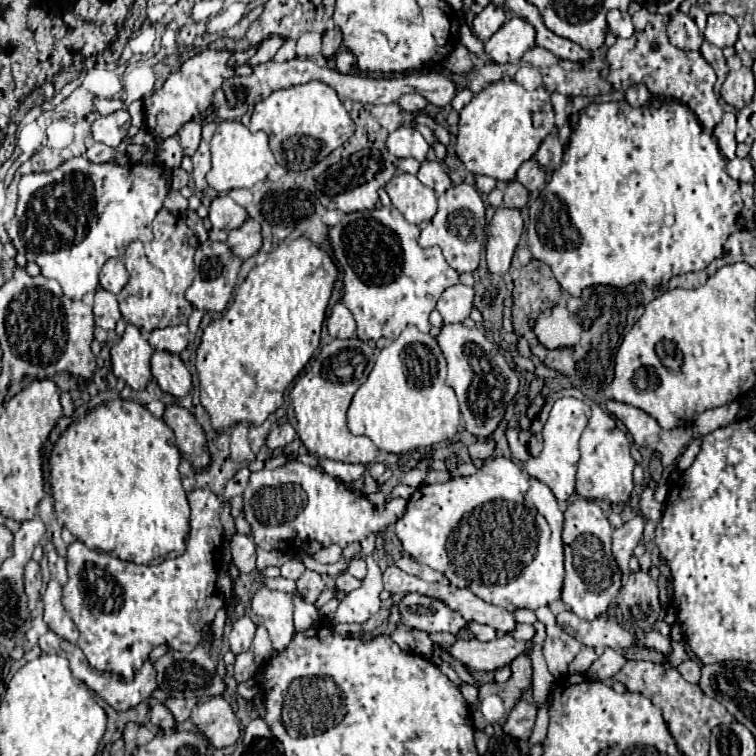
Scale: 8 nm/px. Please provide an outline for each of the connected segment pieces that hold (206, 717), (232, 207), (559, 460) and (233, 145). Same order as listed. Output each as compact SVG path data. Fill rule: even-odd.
M210 697L208 701L198 703L192 709L190 719L218 749L234 745L240 737L240 721L224 697Z
M228 195L224 197L216 197L210 205L210 223L214 229L238 229L238 225L242 225L242 221L246 221L248 213L244 207L240 207L238 203L234 203Z
M562 397L554 403L550 417L544 425L544 449L538 457L530 457L524 463L524 469L530 477L542 481L544 485L550 487L558 503L564 503L572 493L574 493L574 477L576 477L576 463L580 459L578 453L578 439L590 419L590 407L574 397Z
M222 121L210 141L212 151L212 169L206 175L206 181L212 189L218 193L228 193L232 189L250 189L258 181L266 179L268 167L274 167L274 155L268 149L268 137L266 133L250 133L248 127L244 127L240 121Z

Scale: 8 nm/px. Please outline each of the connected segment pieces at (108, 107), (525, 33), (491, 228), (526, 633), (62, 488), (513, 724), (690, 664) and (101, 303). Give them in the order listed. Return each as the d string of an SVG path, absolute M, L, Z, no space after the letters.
M94 99L94 107L100 115L110 115L110 113L122 109L124 103L120 99Z
M520 17L506 21L486 43L486 57L494 63L518 63L522 55L534 47L534 27Z
M496 209L488 225L486 241L486 263L490 273L502 275L510 269L514 249L522 237L524 223L518 209Z
M518 625L518 627L512 631L512 637L516 637L518 641L532 641L534 635L536 635L534 625Z
M126 399L108 401L108 403L100 405L98 409L90 411L86 417L78 419L76 423L72 423L64 431L64 435L60 437L60 441L54 447L54 453L50 457L50 483L52 483L52 497L54 497L56 517L88 549L110 553L110 555L114 555L114 557L118 557L122 561L134 561L138 565L150 565L158 557L166 559L172 553L182 555L186 551L186 537L190 533L190 525L188 525L188 521L190 521L190 507L188 507L186 491L182 487L182 475L178 471L180 459L182 459L180 457L180 451L174 445L174 433L172 433L172 429L162 419L156 419L144 405L140 405L136 401L126 401Z
M518 701L516 707L510 711L506 723L504 723L504 733L516 737L516 739L530 739L532 727L534 727L534 719L536 719L536 707L532 707L526 701Z
M688 659L688 661L680 663L676 669L678 669L678 673L682 673L682 677L684 677L688 683L698 683L698 679L700 679L700 665L698 665L696 661Z
M98 289L96 297L94 297L94 321L96 321L96 325L106 329L106 331L112 331L118 319L120 319L120 309L118 309L116 295L106 291L106 289Z

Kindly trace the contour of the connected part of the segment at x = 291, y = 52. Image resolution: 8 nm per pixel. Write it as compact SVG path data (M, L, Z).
M286 39L282 47L278 50L273 58L273 61L284 62L296 57L295 52L296 41L292 39Z

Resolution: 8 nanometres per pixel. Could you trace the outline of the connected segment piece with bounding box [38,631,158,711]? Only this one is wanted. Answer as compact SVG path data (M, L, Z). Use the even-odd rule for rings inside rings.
M52 631L42 635L39 638L38 644L41 648L41 655L42 653L48 653L48 655L62 655L62 657L66 657L66 659L70 661L70 671L72 671L72 675L74 675L76 679L84 681L92 691L96 691L96 693L98 693L110 707L114 707L116 711L128 711L128 709L136 707L138 703L146 701L146 699L154 693L154 689L158 687L158 683L156 683L156 671L154 671L154 667L152 667L150 661L146 661L146 663L142 665L142 669L136 673L136 677L134 677L132 681L126 681L126 679L120 679L120 677L114 675L114 673L106 673L106 671L92 669L92 667L88 665L88 661L86 661L86 655L82 653L82 649L80 649L78 645L72 645L72 643L64 641L62 637L59 637Z

